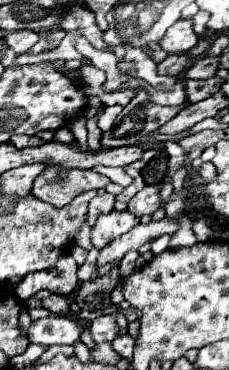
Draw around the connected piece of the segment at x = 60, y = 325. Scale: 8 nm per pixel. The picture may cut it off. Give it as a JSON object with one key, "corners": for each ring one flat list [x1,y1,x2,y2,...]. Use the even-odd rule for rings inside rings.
{"corners":[[48,315,32,321,28,329,30,343,42,345,74,345,80,341,84,327,66,315]]}

